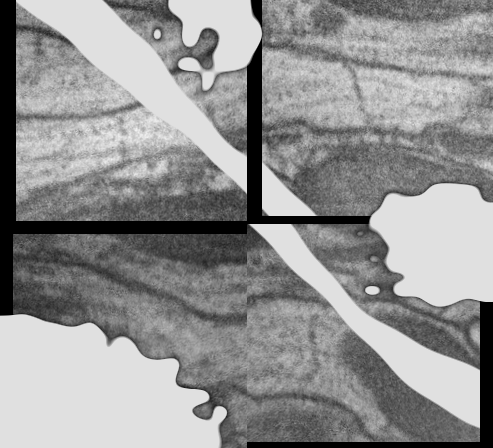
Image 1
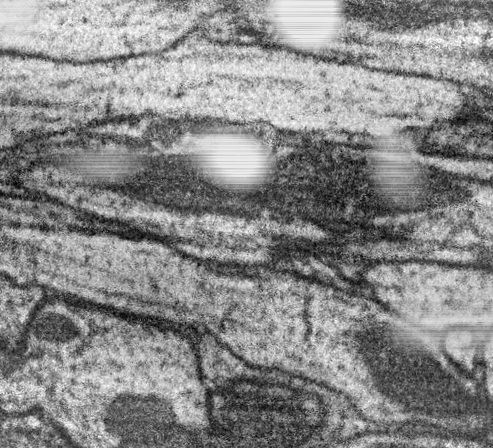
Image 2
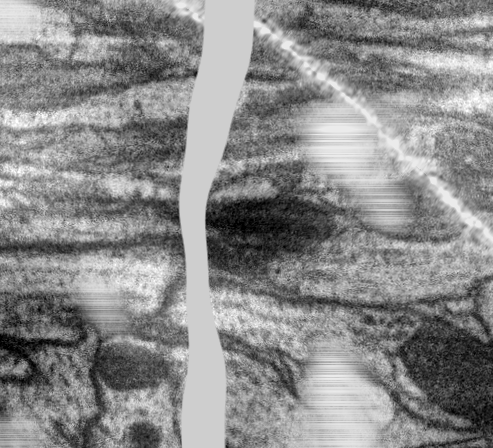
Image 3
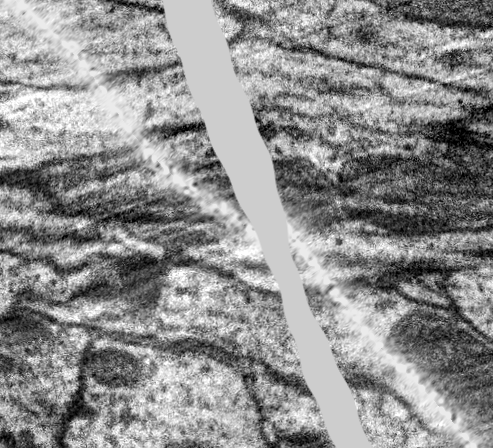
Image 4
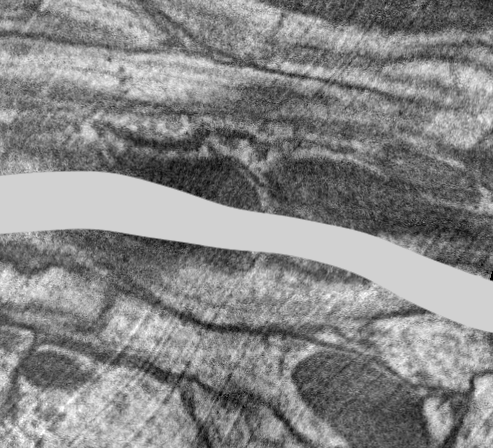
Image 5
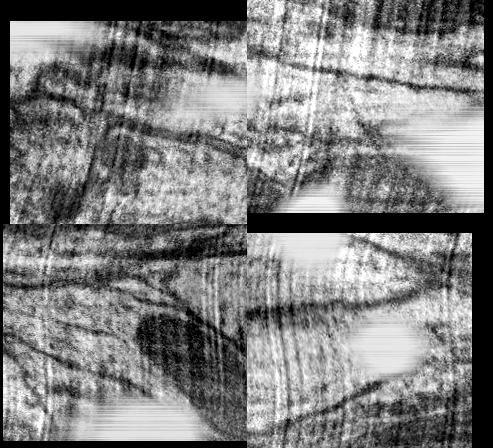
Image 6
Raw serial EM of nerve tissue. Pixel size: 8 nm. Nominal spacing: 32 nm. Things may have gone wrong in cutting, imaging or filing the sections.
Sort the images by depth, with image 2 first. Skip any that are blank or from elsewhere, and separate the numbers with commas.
2, 1, 6, 4, 5, 3

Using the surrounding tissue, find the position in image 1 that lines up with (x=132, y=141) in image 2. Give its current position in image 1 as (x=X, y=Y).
(x=152, y=182)

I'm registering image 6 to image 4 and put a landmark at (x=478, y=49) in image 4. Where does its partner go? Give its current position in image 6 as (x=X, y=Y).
(x=441, y=52)

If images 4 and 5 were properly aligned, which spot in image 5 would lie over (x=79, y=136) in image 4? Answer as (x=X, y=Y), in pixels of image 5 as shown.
(x=27, y=85)

